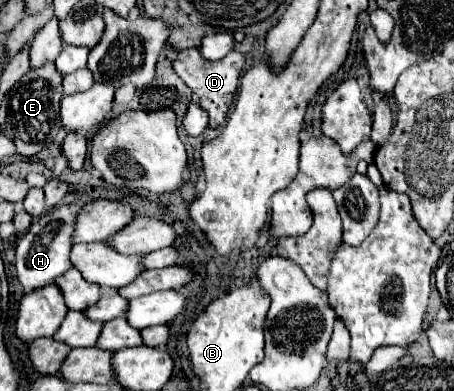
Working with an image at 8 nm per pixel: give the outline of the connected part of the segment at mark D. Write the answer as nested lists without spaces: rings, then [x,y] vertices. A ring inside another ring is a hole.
[[[186,48],[174,60],[174,72],[186,82],[186,86],[196,94],[200,106],[208,112],[208,116],[210,116],[208,126],[210,128],[218,128],[226,120],[226,114],[228,114],[232,100],[234,100],[234,94],[238,90],[238,80],[244,70],[244,64],[246,64],[246,54],[236,52],[236,50],[226,54],[222,60],[208,62],[200,56],[200,52],[196,48]]]

